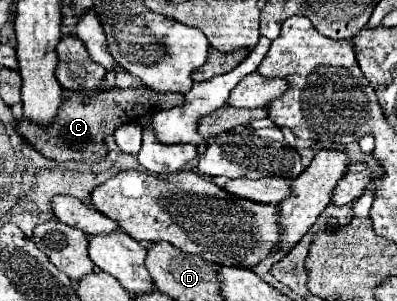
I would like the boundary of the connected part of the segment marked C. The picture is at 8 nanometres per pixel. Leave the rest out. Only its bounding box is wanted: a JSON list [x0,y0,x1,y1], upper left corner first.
[18,87,184,163]

